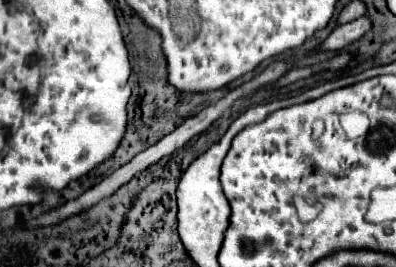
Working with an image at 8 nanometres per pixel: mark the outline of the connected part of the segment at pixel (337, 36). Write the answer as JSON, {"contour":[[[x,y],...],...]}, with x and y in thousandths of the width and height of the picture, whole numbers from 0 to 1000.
{"contour":[[[914,60],[914,67],[904,67],[904,75],[894,75],[894,82],[879,82],[879,90],[869,90],[869,97],[854,97],[854,105],[843,105],[833,127],[828,127],[828,142],[813,157],[813,165],[803,165],[803,187],[823,187],[823,195],[848,195],[848,187],[864,187],[869,172],[879,172],[879,165],[889,165],[894,150],[904,150],[919,120],[929,120],[939,105],[939,90],[934,90],[934,75],[924,67],[924,60]]]}

